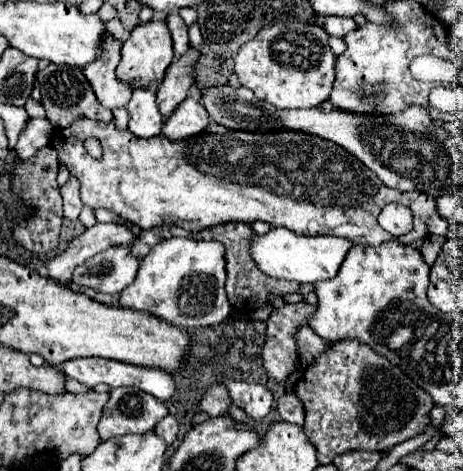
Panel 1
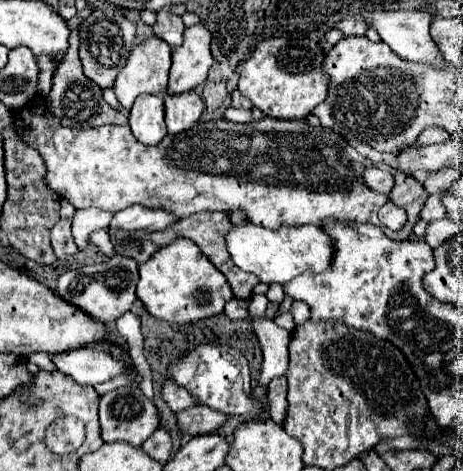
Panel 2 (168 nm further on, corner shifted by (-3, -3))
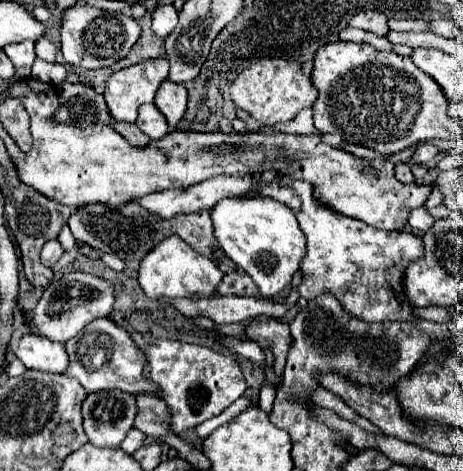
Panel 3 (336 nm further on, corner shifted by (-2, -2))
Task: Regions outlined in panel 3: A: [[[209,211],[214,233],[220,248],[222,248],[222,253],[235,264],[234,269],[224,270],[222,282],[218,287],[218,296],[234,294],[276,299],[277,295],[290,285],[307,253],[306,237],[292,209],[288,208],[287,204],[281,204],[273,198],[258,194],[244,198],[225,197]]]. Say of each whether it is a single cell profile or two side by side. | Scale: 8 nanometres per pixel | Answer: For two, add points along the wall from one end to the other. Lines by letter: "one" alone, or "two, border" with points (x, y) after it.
A: two, border (235, 267), (241, 268), (251, 278), (261, 296)

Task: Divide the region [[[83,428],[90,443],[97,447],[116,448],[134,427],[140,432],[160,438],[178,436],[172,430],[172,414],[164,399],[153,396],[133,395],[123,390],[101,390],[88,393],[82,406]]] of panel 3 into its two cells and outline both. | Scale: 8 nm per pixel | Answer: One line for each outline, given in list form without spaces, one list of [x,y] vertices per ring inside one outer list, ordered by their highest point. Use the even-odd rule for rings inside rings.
[[[101,390],[88,393],[82,406],[83,428],[90,443],[97,447],[116,448],[126,435],[135,427],[136,415],[139,415],[135,395],[123,390]]]
[[[135,395],[139,415],[136,415],[135,428],[140,432],[160,438],[178,436],[172,430],[172,414],[164,399],[153,396]]]

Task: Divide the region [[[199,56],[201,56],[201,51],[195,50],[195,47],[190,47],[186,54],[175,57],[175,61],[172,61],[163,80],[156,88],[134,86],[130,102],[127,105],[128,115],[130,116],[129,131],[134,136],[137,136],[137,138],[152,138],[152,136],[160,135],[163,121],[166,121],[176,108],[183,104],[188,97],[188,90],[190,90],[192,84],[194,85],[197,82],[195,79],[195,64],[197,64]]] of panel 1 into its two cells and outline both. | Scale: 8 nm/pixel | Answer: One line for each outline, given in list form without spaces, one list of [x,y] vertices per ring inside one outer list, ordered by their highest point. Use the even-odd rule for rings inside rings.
[[[190,47],[183,56],[175,57],[166,70],[161,83],[156,86],[156,105],[166,121],[188,97],[188,90],[196,83],[195,64],[201,56],[201,51]]]
[[[134,86],[133,93],[128,102],[127,109],[129,131],[137,138],[152,138],[161,133],[163,117],[156,105],[156,88]]]

